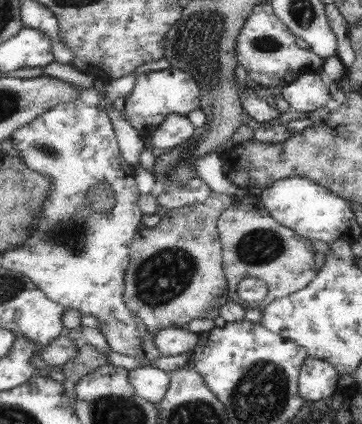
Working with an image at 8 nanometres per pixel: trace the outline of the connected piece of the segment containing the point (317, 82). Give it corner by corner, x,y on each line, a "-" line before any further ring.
320,72
301,74
295,81
279,90
282,97
296,111
314,112
319,108
334,106
329,94
329,82

